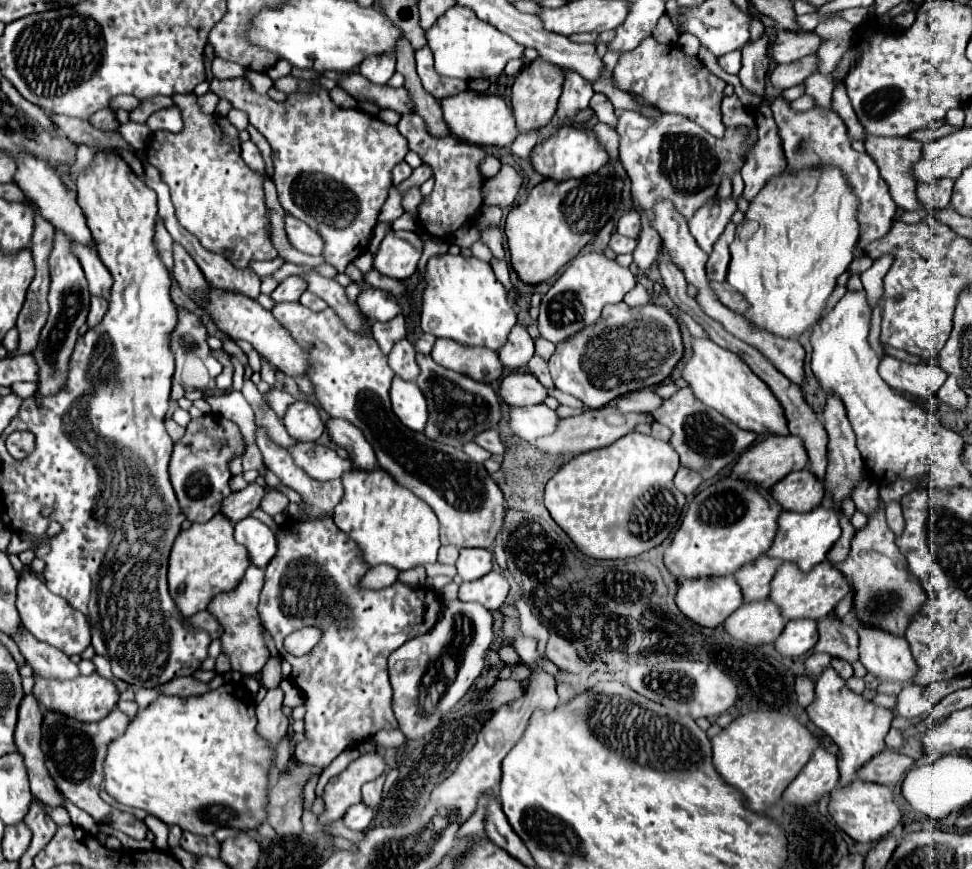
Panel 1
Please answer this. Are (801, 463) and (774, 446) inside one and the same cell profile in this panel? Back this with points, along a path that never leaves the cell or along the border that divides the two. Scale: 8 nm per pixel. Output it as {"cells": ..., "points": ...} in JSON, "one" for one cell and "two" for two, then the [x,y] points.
{"cells":"one","points":[[794,448]]}

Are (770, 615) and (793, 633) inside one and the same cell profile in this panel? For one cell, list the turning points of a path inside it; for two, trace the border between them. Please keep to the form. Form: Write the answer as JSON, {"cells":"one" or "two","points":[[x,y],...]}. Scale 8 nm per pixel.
{"cells":"two","points":[[774,644],[788,622]]}

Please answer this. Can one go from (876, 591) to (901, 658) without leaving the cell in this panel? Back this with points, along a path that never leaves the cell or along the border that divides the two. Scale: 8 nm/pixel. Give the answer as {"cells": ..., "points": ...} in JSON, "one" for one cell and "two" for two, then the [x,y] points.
{"cells":"two","points":[[855,621],[862,622],[862,624],[866,626],[878,627],[880,630],[887,630],[890,634],[898,635],[898,638],[904,638]]}

